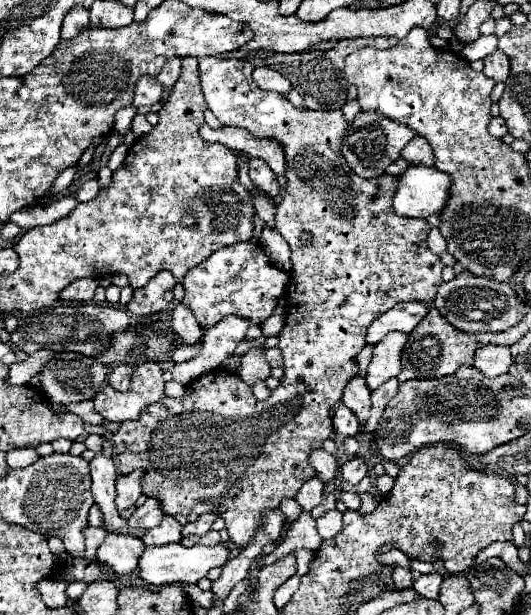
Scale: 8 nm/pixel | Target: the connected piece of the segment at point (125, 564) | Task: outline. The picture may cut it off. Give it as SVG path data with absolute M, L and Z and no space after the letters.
M107 534L97 550L97 562L107 564L117 574L129 574L137 568L137 560L143 554L145 544L129 534Z

